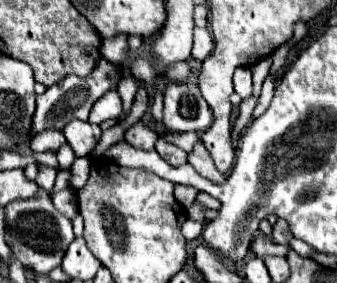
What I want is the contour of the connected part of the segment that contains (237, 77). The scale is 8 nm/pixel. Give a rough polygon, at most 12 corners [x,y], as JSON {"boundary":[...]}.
{"boundary":[[250,68],[234,72],[234,90],[244,98],[252,94]]}

